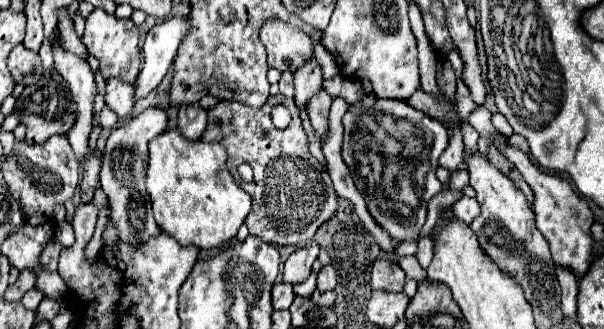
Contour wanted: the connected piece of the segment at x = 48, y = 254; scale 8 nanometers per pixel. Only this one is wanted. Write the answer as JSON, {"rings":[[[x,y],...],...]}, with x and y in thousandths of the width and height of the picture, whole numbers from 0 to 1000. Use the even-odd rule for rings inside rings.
{"rings":[[[88,723],[88,729],[81,729],[81,742],[75,748],[75,760],[71,760],[71,772],[68,772],[68,796],[81,815],[81,821],[94,821],[94,790],[98,790],[98,766],[104,760],[104,742],[94,729],[94,723]]]}

